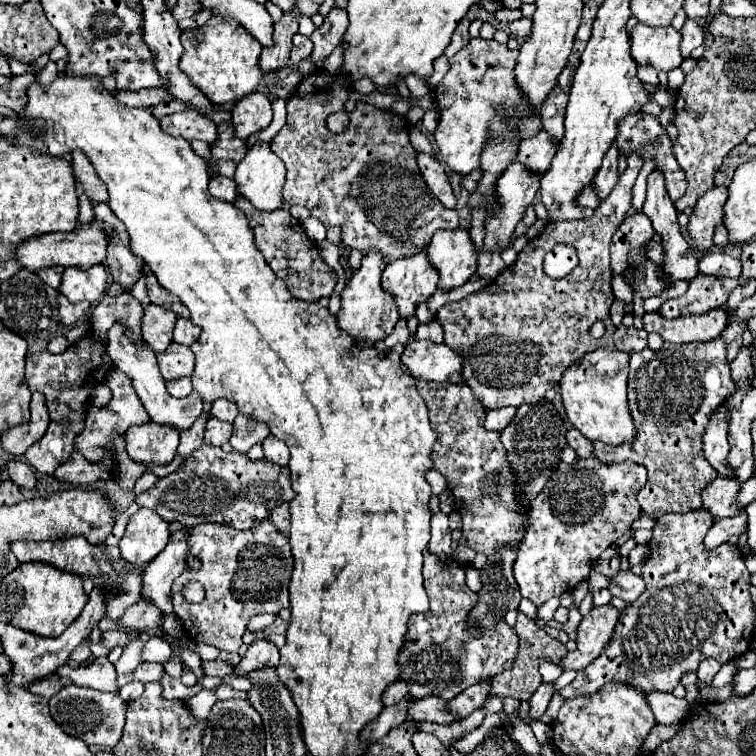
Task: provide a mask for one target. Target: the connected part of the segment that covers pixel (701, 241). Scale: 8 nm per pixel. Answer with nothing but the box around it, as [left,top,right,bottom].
[688,186,728,250]

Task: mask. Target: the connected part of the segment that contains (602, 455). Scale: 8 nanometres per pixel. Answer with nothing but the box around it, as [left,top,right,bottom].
[594,340,736,520]

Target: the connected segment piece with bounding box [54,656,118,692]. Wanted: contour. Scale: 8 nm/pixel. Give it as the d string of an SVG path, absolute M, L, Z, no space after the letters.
M106 656L92 660L88 667L72 669L64 664L54 674L59 677L71 678L73 683L78 686L90 686L100 692L116 692L118 690L114 664Z

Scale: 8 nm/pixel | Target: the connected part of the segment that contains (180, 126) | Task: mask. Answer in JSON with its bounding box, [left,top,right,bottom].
[160,110,216,144]

